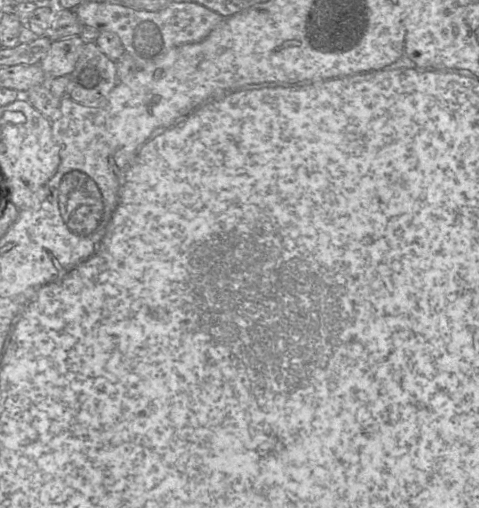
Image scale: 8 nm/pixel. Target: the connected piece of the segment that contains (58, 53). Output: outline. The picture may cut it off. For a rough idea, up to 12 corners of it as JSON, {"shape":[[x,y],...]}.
{"shape":[[80,36],[52,42],[39,63],[48,78],[69,76]]}

